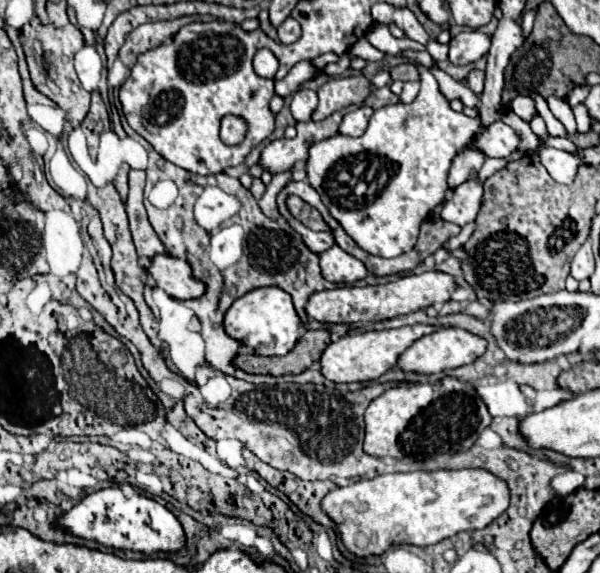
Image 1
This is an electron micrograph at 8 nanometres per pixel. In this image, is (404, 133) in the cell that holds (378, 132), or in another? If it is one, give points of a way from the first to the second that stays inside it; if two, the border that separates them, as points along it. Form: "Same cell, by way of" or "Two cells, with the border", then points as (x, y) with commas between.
Same cell, by way of (390, 133)

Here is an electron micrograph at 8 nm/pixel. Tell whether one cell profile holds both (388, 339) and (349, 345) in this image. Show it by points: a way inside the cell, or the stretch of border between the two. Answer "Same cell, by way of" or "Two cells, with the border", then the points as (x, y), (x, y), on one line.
Same cell, by way of (369, 338)

